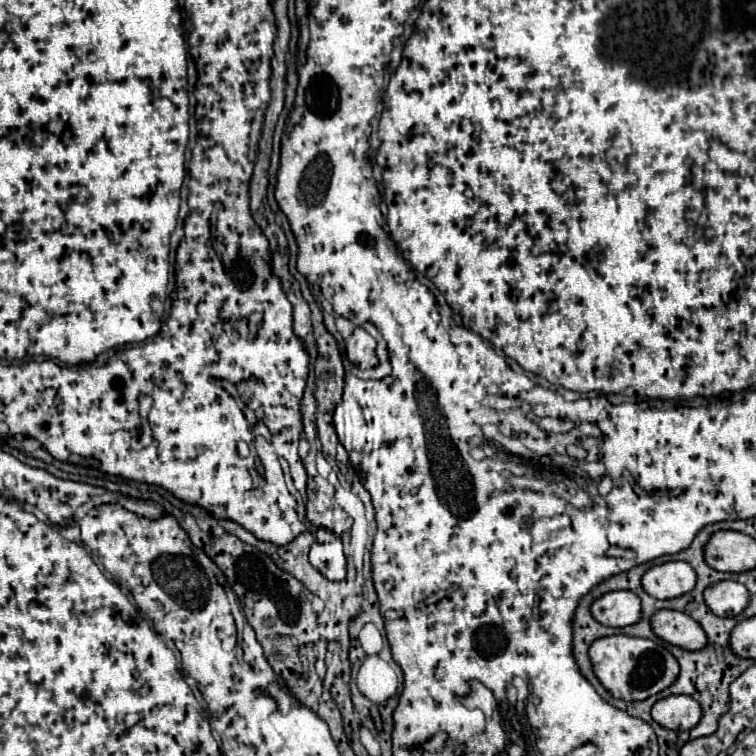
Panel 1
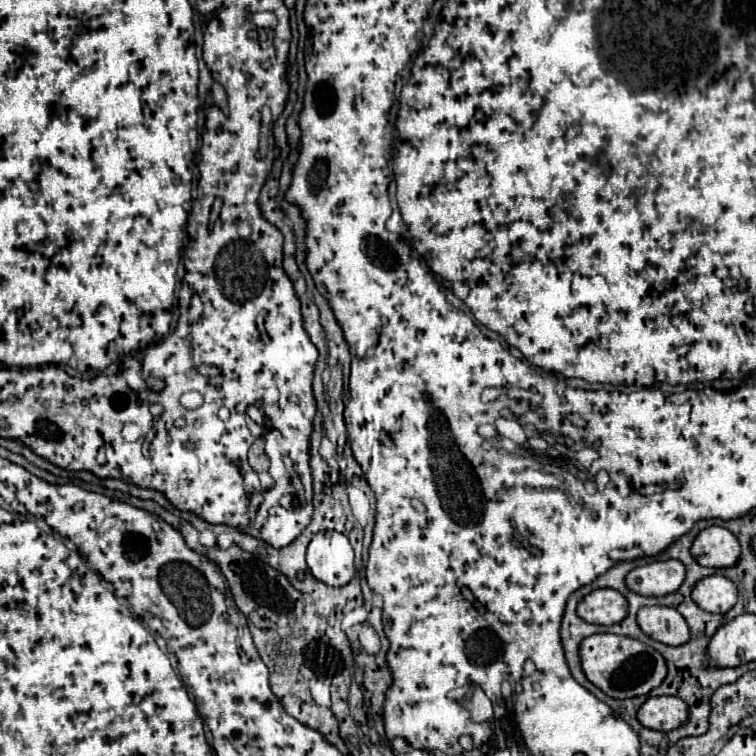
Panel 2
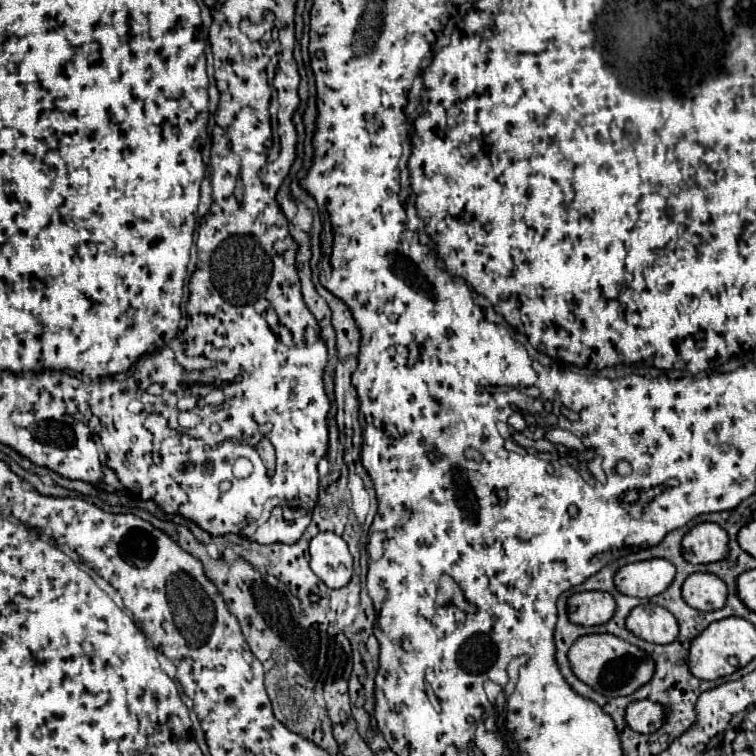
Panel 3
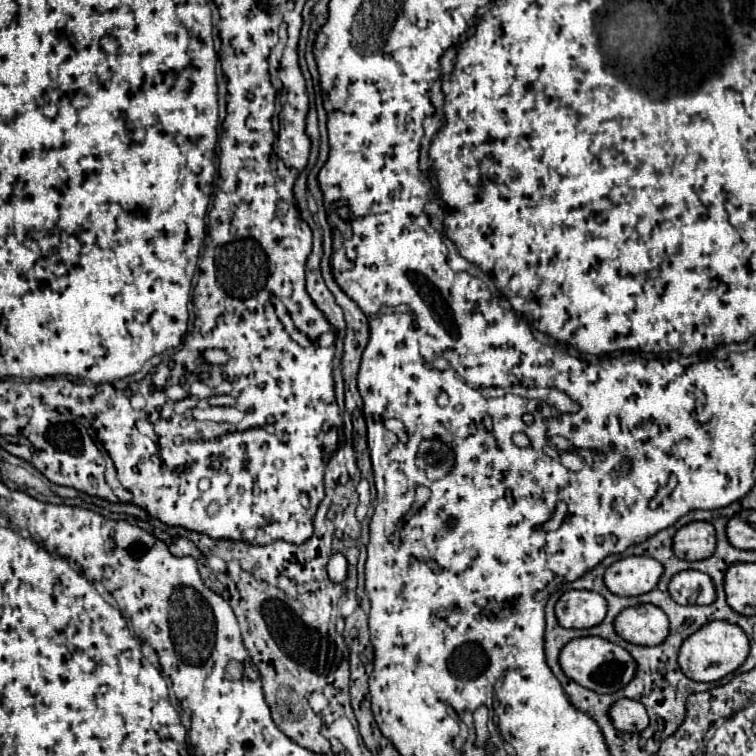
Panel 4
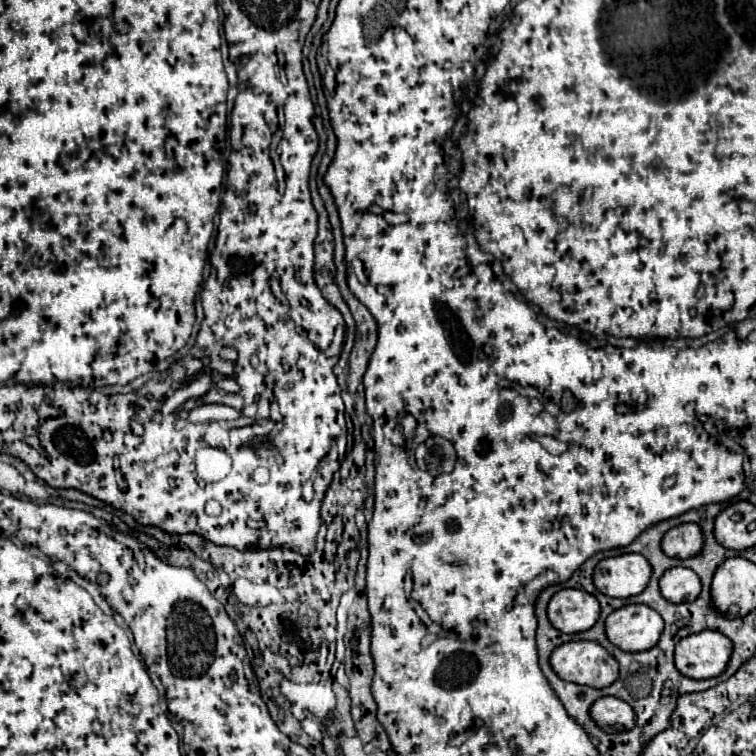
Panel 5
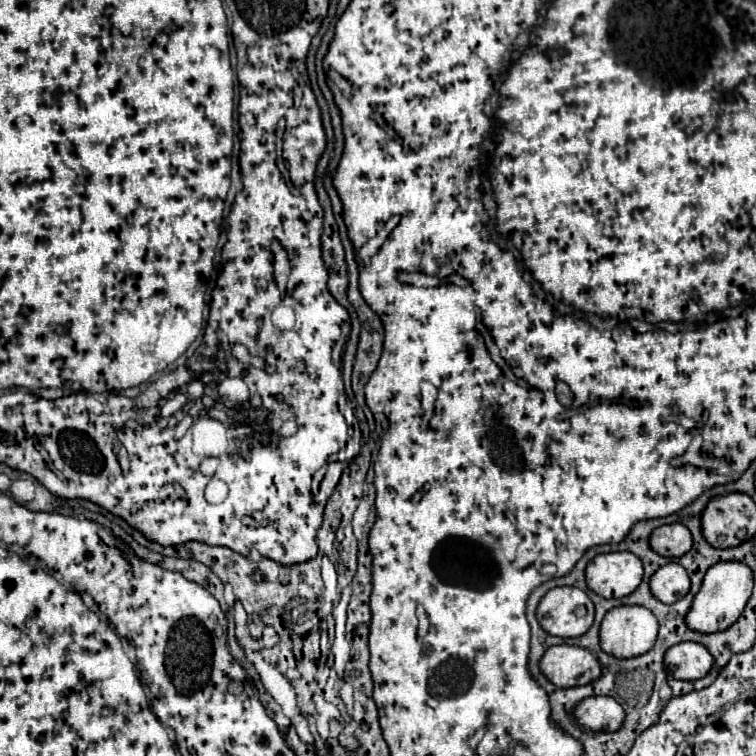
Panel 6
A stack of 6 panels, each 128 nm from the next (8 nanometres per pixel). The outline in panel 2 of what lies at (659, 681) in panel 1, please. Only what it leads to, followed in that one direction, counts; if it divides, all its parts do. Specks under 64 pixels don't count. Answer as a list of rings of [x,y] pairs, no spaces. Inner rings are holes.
[[[592,634],[584,638],[580,642],[580,664],[586,678],[610,698],[634,698],[648,694],[652,688],[660,686],[666,676],[666,664],[660,652],[640,640],[618,634]]]

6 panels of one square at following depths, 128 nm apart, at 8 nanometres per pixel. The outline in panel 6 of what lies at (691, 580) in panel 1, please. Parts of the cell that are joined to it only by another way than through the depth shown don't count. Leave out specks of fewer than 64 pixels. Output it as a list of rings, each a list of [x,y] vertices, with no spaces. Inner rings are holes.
[[[632,552],[598,554],[586,566],[586,584],[602,598],[622,598],[638,588],[642,574],[640,558]]]

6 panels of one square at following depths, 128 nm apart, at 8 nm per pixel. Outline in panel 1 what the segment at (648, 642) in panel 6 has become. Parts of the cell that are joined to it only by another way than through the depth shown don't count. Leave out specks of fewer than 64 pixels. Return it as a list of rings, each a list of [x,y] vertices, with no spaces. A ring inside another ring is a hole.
[[[658,610],[652,614],[650,624],[658,638],[684,650],[700,650],[708,642],[700,624],[678,610]]]

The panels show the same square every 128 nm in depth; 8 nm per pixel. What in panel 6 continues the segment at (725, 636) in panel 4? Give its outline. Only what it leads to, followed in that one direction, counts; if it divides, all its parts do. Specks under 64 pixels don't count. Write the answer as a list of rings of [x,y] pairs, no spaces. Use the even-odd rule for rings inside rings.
[[[680,642],[664,654],[664,668],[678,680],[698,680],[712,668],[712,656],[702,644]]]

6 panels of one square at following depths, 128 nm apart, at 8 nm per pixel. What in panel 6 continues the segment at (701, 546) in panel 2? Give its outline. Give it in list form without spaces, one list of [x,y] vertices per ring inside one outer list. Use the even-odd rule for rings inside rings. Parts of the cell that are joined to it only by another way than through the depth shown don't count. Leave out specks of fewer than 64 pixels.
[[[666,524],[652,530],[650,548],[666,558],[680,558],[692,548],[692,536],[684,524]]]

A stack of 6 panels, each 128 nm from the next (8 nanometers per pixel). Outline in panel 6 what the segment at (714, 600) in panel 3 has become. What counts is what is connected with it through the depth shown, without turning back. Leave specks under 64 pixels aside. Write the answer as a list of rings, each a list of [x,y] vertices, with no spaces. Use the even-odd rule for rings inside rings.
[[[676,562],[660,566],[650,578],[650,592],[656,600],[664,604],[674,604],[682,596],[688,594],[690,580],[684,568]]]

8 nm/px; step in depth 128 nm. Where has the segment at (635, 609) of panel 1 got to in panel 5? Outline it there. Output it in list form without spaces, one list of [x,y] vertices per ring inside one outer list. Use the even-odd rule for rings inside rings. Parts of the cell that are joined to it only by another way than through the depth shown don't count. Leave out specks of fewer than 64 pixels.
[[[564,588],[550,598],[546,614],[556,630],[564,634],[576,634],[596,624],[600,616],[600,604],[584,590]]]

